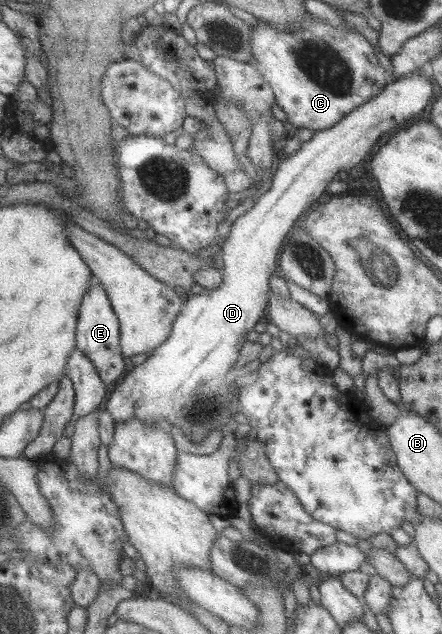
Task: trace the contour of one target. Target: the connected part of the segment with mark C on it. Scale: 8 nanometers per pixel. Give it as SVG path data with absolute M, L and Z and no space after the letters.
M312 17L304 25L298 25L296 31L278 29L266 21L259 20L252 28L252 46L256 56L256 66L261 69L266 80L270 82L276 96L277 104L287 115L291 128L309 128L321 131L340 123L350 112L357 110L362 103L378 94L386 86L386 72L376 62L370 42L355 29L332 27L318 17Z

